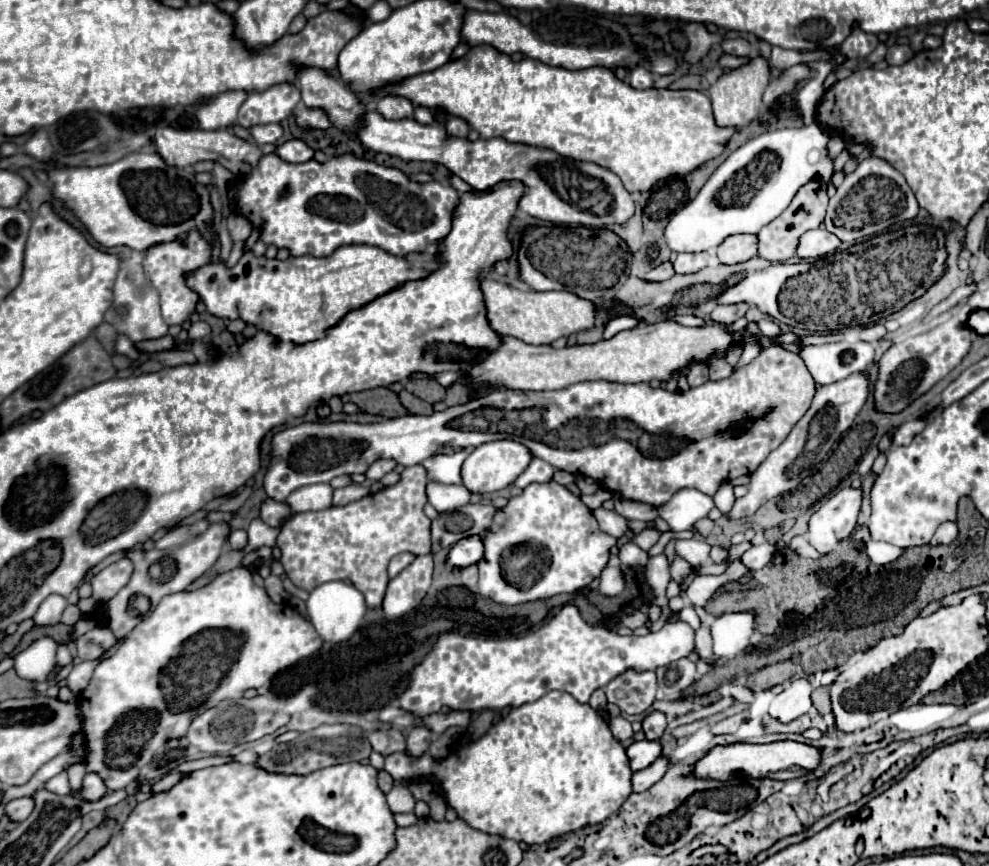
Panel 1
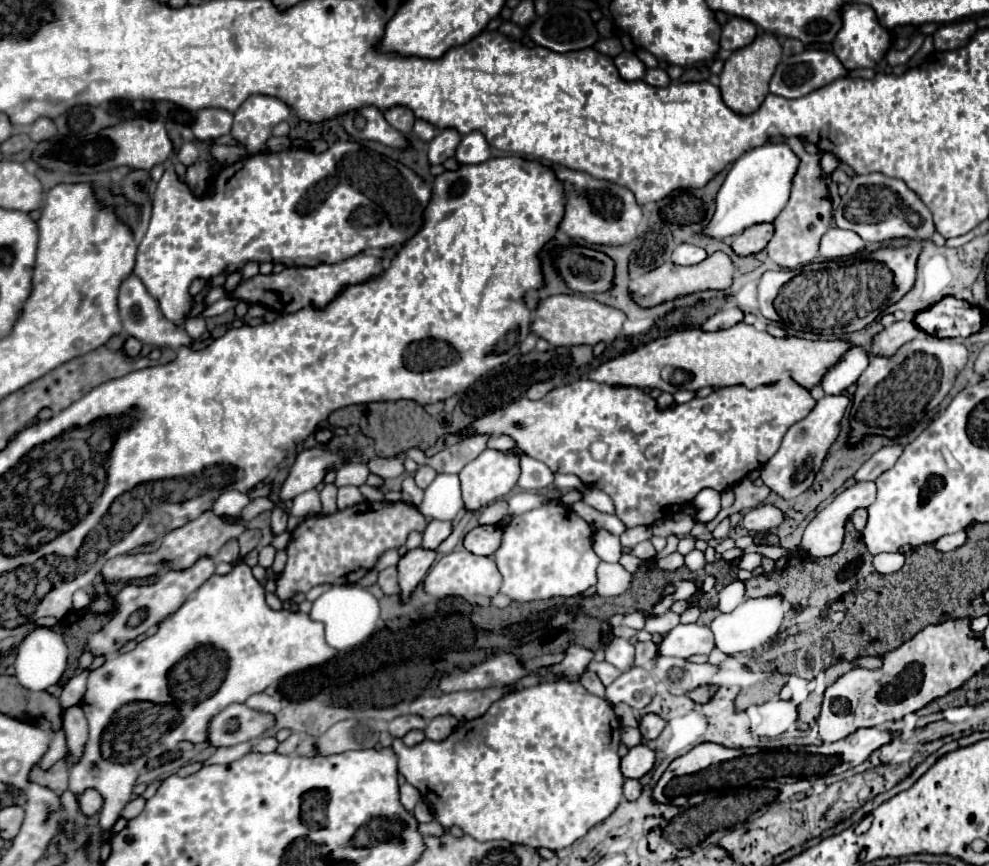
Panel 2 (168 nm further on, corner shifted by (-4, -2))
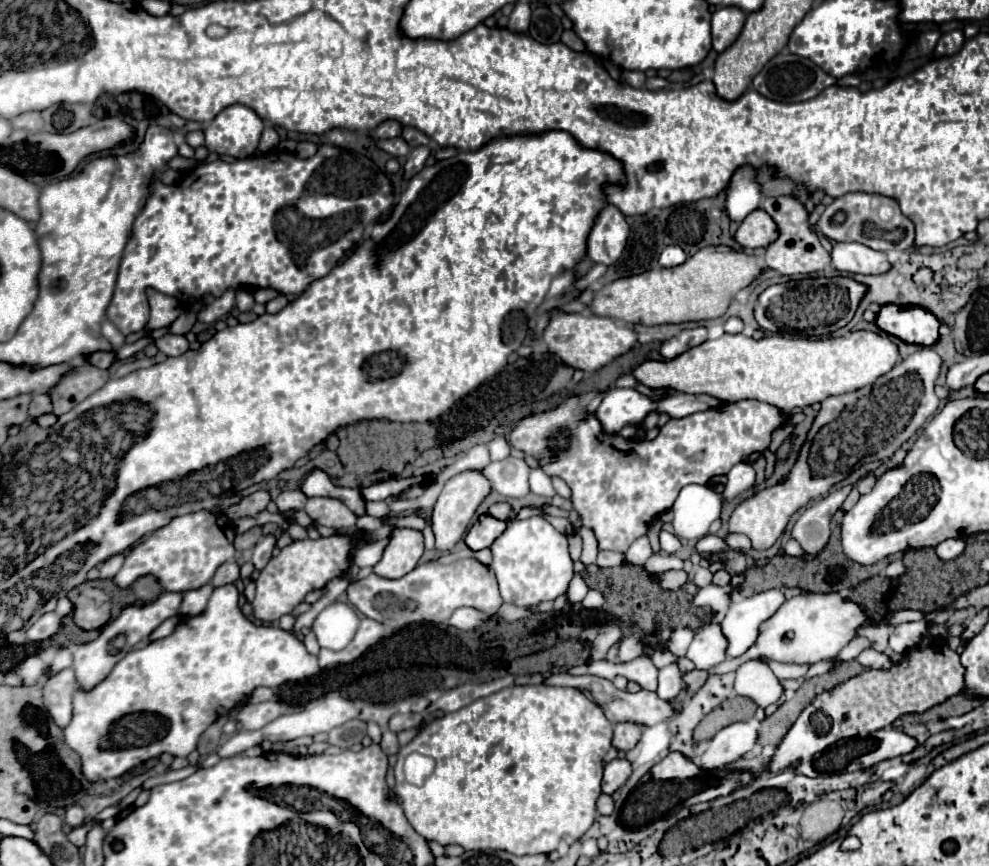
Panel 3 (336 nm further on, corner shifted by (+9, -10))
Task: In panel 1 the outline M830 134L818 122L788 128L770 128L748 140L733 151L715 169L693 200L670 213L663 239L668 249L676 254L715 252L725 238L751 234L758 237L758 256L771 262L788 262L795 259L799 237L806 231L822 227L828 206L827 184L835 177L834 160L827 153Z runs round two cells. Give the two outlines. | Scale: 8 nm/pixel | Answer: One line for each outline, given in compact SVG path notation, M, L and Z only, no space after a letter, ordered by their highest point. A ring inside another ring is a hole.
M818 122L788 128L770 128L733 151L715 169L693 200L670 213L663 239L676 254L715 252L725 238L756 235L791 204L800 187L819 178L828 184L835 177L834 160L827 153L830 134Z
M816 178L800 187L787 209L777 219L773 219L771 223L760 229L759 233L756 233L758 256L773 263L793 261L799 237L803 236L806 231L822 227L827 206L827 184L824 181Z

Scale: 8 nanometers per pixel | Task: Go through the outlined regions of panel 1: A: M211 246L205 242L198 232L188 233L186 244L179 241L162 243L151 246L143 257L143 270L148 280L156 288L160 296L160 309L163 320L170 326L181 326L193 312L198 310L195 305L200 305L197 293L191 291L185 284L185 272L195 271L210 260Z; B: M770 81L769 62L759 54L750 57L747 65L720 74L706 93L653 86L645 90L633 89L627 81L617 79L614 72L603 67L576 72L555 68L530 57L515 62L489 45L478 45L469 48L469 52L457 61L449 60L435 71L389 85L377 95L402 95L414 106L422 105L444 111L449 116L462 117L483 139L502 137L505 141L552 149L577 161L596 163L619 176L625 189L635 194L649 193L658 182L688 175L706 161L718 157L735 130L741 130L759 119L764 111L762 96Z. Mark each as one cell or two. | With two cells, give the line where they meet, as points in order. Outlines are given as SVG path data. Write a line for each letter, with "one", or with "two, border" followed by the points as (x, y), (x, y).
A: one
B: two, border (707, 93), (714, 122), (723, 127), (729, 125), (734, 130)

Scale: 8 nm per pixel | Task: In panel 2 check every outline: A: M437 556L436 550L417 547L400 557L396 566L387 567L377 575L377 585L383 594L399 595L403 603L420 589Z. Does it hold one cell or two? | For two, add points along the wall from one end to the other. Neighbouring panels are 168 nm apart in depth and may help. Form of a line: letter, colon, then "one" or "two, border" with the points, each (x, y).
A: two, border (396, 566), (397, 580), (399, 594)

